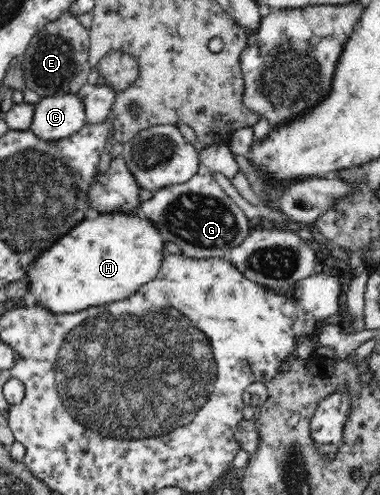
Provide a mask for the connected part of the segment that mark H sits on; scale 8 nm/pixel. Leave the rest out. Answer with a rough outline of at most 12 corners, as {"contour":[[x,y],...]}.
{"contour":[[145,216],[85,218],[31,264],[56,314],[153,281],[166,240]]}

